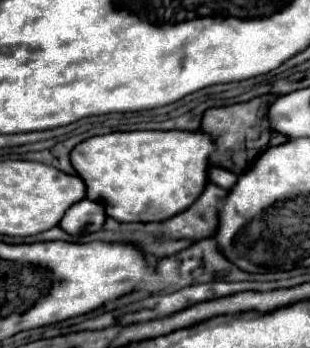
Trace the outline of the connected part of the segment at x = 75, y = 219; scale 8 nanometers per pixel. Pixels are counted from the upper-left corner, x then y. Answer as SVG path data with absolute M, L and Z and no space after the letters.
M82 199L82 201L74 203L64 213L64 217L62 217L62 221L58 225L68 235L78 237L78 235L88 235L88 233L100 231L104 219L106 219L106 213L104 213L102 203L94 203L90 199Z

